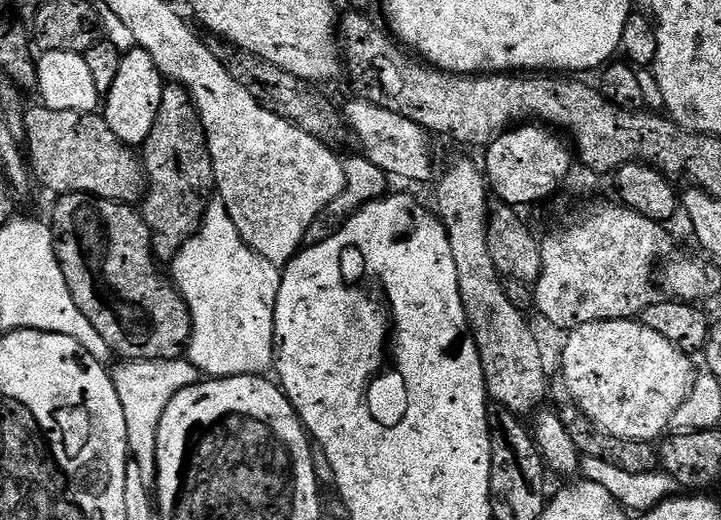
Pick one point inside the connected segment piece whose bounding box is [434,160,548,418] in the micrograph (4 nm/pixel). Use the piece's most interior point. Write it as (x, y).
(513, 366)

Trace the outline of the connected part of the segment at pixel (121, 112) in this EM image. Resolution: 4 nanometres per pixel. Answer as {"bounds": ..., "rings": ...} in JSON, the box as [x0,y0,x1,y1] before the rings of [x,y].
{"bounds":[102,46,165,146],"rings":[[[132,46],[129,52],[125,51],[121,55],[118,78],[114,78],[114,86],[110,86],[110,90],[106,93],[102,115],[110,130],[118,134],[123,144],[140,146],[147,140],[154,126],[154,118],[158,118],[158,106],[162,102],[165,83],[154,58],[150,58],[145,48]]]}

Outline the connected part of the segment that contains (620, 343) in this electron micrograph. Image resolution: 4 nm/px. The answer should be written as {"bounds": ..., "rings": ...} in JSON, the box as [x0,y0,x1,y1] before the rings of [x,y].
{"bounds":[560,318,698,441],"rings":[[[636,318],[595,320],[580,328],[571,329],[567,336],[560,364],[564,367],[564,384],[572,395],[571,401],[575,407],[584,412],[589,422],[599,431],[614,438],[659,441],[669,431],[674,410],[678,410],[678,406],[686,402],[692,383],[696,381],[698,368],[692,365],[693,357]]]}

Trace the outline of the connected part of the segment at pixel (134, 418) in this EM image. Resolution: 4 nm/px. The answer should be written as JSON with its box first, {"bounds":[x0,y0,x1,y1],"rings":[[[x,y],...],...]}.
{"bounds":[111,358,202,489],"rings":[[[181,358],[179,360],[129,360],[120,362],[117,368],[111,369],[114,390],[118,390],[118,402],[122,402],[122,414],[126,414],[126,434],[128,435],[128,450],[130,460],[142,474],[144,488],[155,489],[156,486],[156,451],[158,450],[158,426],[166,406],[170,406],[170,398],[190,386],[201,383],[202,373],[192,365],[191,360]]]}

